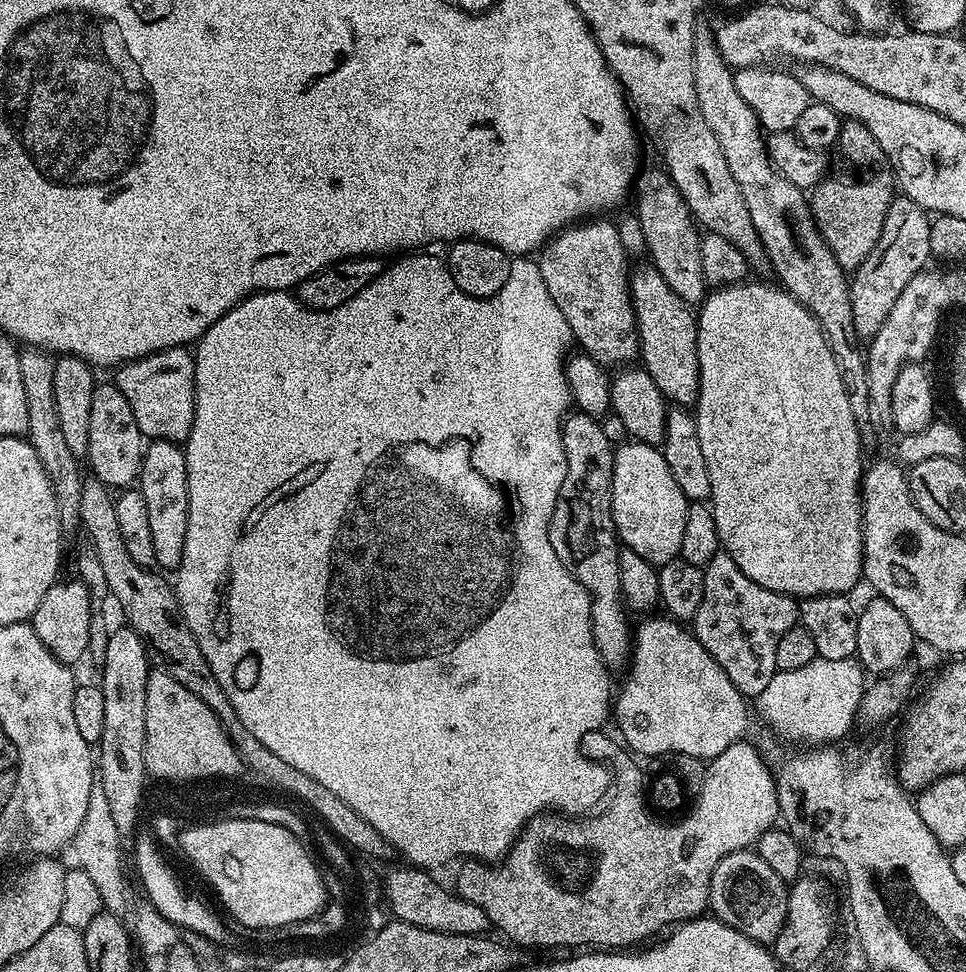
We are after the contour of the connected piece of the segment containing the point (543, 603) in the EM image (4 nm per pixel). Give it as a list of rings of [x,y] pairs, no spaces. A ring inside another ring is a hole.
[[[408,254],[408,255],[405,255],[405,256],[404,256],[404,257],[403,257],[403,258],[400,258],[400,259],[397,259],[397,260],[400,260],[400,261],[398,261],[398,262],[397,262],[397,264],[392,264],[392,265],[390,265],[390,264],[388,264],[388,265],[387,265],[387,267],[385,267],[385,268],[384,268],[384,269],[383,269],[383,271],[382,271],[382,273],[381,273],[381,274],[380,274],[380,276],[378,276],[378,277],[376,277],[376,278],[374,278],[374,280],[373,280],[373,281],[370,281],[370,283],[369,283],[369,284],[368,284],[368,285],[366,285],[366,286],[365,286],[365,288],[364,288],[364,289],[362,289],[362,291],[361,291],[361,292],[360,292],[360,293],[359,293],[359,294],[358,294],[358,295],[356,295],[356,296],[354,296],[354,297],[352,297],[352,298],[350,298],[350,300],[349,300],[349,301],[347,301],[347,302],[345,302],[345,303],[344,303],[344,304],[342,304],[342,305],[340,305],[340,306],[338,306],[338,307],[337,307],[337,308],[336,308],[336,309],[331,309],[331,310],[330,310],[330,311],[328,311],[328,312],[316,312],[316,311],[315,311],[315,310],[314,310],[314,309],[313,309],[313,308],[308,308],[308,307],[306,307],[306,306],[305,306],[305,305],[304,305],[304,303],[303,303],[303,302],[301,302],[301,300],[300,300],[300,299],[298,299],[298,298],[297,298],[297,297],[296,297],[296,296],[295,296],[295,295],[293,295],[293,293],[292,293],[292,292],[291,292],[291,291],[288,291],[288,290],[285,290],[285,291],[282,291],[282,292],[254,292],[254,293],[252,293],[252,295],[251,295],[251,296],[248,296],[248,297],[247,297],[247,298],[245,298],[245,300],[241,300],[241,301],[240,301],[240,303],[238,303],[238,304],[235,304],[235,305],[234,305],[234,307],[232,307],[232,309],[231,309],[231,310],[229,310],[229,312],[227,312],[227,313],[226,313],[226,314],[222,314],[222,318],[218,318],[218,322],[214,322],[214,326],[210,326],[210,330],[206,330],[206,334],[205,334],[205,335],[204,335],[204,336],[202,336],[202,337],[200,337],[200,339],[199,339],[199,340],[197,340],[197,341],[196,341],[196,343],[195,343],[195,345],[194,345],[194,359],[195,359],[195,361],[196,361],[196,409],[195,409],[195,410],[194,410],[194,426],[193,426],[193,427],[192,427],[192,429],[191,429],[191,430],[190,430],[190,434],[189,434],[189,435],[188,435],[188,439],[187,439],[187,441],[186,441],[186,443],[185,443],[185,444],[184,444],[184,445],[183,445],[183,450],[184,450],[184,457],[185,457],[185,458],[186,458],[186,478],[187,478],[187,479],[188,479],[188,497],[189,497],[189,498],[190,498],[190,510],[189,510],[189,511],[188,511],[188,525],[187,525],[187,526],[186,526],[186,550],[182,550],[182,562],[181,562],[181,563],[180,563],[180,566],[179,566],[179,569],[178,569],[178,571],[177,571],[177,572],[176,572],[176,573],[175,573],[175,576],[176,576],[176,575],[177,575],[177,576],[176,576],[176,580],[175,580],[175,579],[174,579],[174,591],[175,591],[175,594],[176,594],[176,600],[177,600],[177,602],[179,602],[179,604],[180,604],[180,613],[182,613],[182,615],[183,615],[183,616],[184,616],[184,621],[185,621],[185,622],[186,622],[186,626],[190,626],[190,630],[191,630],[191,631],[192,631],[192,633],[193,633],[193,634],[194,634],[194,638],[195,638],[195,639],[196,639],[196,641],[197,641],[197,642],[198,642],[198,646],[199,646],[199,647],[200,647],[200,649],[201,649],[201,650],[202,650],[202,654],[203,654],[203,655],[204,655],[204,657],[205,657],[205,658],[206,658],[206,662],[210,662],[210,670],[214,670],[214,678],[218,678],[218,682],[219,682],[219,683],[220,683],[220,685],[221,685],[221,686],[222,686],[222,690],[226,690],[226,698],[230,698],[230,706],[234,706],[234,710],[235,710],[235,711],[236,711],[236,713],[237,713],[237,714],[238,714],[238,718],[239,718],[239,719],[240,719],[240,721],[241,721],[241,722],[242,722],[242,726],[246,726],[246,730],[250,730],[250,734],[254,734],[254,738],[258,738],[258,742],[262,742],[262,746],[266,746],[266,750],[274,750],[274,754],[278,754],[278,758],[282,758],[282,762],[290,762],[290,766],[294,766],[294,770],[302,770],[302,774],[310,774],[310,778],[314,778],[314,782],[322,782],[322,786],[326,786],[326,788],[327,788],[327,789],[329,789],[329,790],[330,790],[330,791],[331,791],[331,793],[333,793],[333,794],[335,794],[335,795],[337,795],[337,796],[338,796],[338,798],[340,798],[340,799],[341,799],[341,800],[342,800],[342,802],[346,802],[346,804],[347,804],[347,806],[350,806],[350,809],[352,809],[352,810],[354,810],[354,811],[356,811],[356,812],[357,812],[357,814],[358,814],[358,815],[360,815],[360,816],[361,816],[361,817],[362,817],[362,818],[364,818],[364,819],[365,819],[365,820],[366,820],[366,822],[367,822],[367,823],[368,823],[368,824],[369,824],[369,825],[370,825],[370,826],[372,826],[372,827],[373,827],[373,828],[374,828],[374,830],[376,830],[376,831],[377,831],[377,832],[378,832],[378,834],[380,834],[380,835],[381,835],[381,836],[382,836],[382,838],[384,838],[384,839],[385,839],[385,840],[386,840],[386,842],[387,842],[387,843],[388,843],[388,844],[391,844],[391,845],[392,845],[392,847],[393,847],[393,849],[395,849],[395,851],[396,851],[396,852],[397,852],[397,853],[399,853],[399,854],[400,854],[400,852],[401,852],[401,854],[402,854],[402,855],[404,855],[404,856],[405,856],[405,858],[406,858],[406,859],[408,859],[408,860],[405,860],[405,861],[407,861],[407,863],[408,863],[408,864],[409,864],[409,865],[412,865],[412,866],[415,866],[415,867],[417,867],[417,868],[423,868],[423,869],[425,869],[425,870],[436,870],[436,869],[432,869],[432,868],[436,868],[436,867],[438,867],[438,866],[439,866],[439,864],[448,864],[448,863],[450,863],[450,862],[451,862],[451,860],[456,860],[456,859],[457,859],[457,860],[456,860],[456,861],[459,861],[459,860],[460,860],[460,859],[461,859],[461,858],[471,858],[471,859],[474,859],[474,860],[478,860],[478,861],[481,861],[481,862],[499,862],[499,861],[501,861],[501,860],[503,860],[503,859],[504,859],[504,857],[505,857],[505,856],[507,856],[507,855],[508,855],[508,850],[509,850],[509,848],[511,848],[511,847],[512,847],[512,844],[513,844],[513,843],[514,843],[514,842],[515,842],[515,840],[517,840],[517,839],[518,839],[518,838],[519,838],[519,837],[520,837],[520,832],[521,832],[521,830],[523,830],[523,829],[524,829],[524,825],[525,825],[525,824],[527,824],[527,823],[528,823],[528,821],[530,821],[530,820],[533,820],[533,818],[535,818],[535,817],[536,817],[536,816],[539,816],[539,815],[541,815],[541,814],[544,814],[544,813],[547,813],[547,812],[548,812],[548,811],[549,811],[549,810],[551,810],[551,811],[552,811],[552,812],[553,812],[553,813],[556,813],[556,814],[563,814],[563,815],[565,815],[565,816],[567,816],[567,817],[569,817],[569,818],[576,818],[576,817],[579,817],[579,816],[580,816],[580,815],[581,815],[581,814],[588,814],[588,813],[591,813],[591,812],[592,812],[592,811],[593,811],[593,809],[595,809],[595,808],[592,808],[592,807],[594,807],[594,806],[595,806],[595,804],[596,804],[596,803],[598,803],[598,802],[599,802],[599,800],[600,800],[600,799],[602,799],[602,798],[603,798],[603,796],[604,796],[604,795],[606,795],[606,796],[605,796],[605,797],[607,797],[607,796],[608,796],[608,795],[609,795],[609,792],[610,792],[610,789],[611,789],[611,788],[612,788],[612,787],[613,787],[613,784],[614,784],[614,776],[613,776],[613,773],[612,773],[612,772],[611,772],[611,771],[609,771],[609,773],[608,773],[608,772],[607,772],[607,770],[606,770],[606,769],[604,769],[604,768],[607,768],[607,767],[605,767],[605,765],[604,765],[604,764],[603,764],[603,763],[600,763],[600,762],[597,762],[597,761],[594,761],[594,760],[591,760],[591,759],[590,759],[590,758],[586,758],[586,757],[585,757],[585,756],[584,756],[584,751],[583,751],[583,750],[581,750],[581,749],[580,749],[580,743],[581,743],[581,742],[582,742],[582,738],[583,738],[583,737],[584,737],[584,736],[585,736],[585,735],[586,735],[586,734],[590,734],[590,733],[591,733],[591,732],[594,732],[594,731],[597,731],[597,730],[600,730],[600,729],[603,729],[603,728],[604,728],[604,727],[605,727],[605,725],[604,725],[604,719],[606,719],[606,718],[607,718],[607,716],[608,716],[608,719],[609,719],[609,716],[610,716],[610,713],[611,713],[611,712],[612,712],[612,711],[613,711],[613,708],[614,708],[614,680],[613,680],[613,684],[612,684],[612,680],[611,680],[611,678],[610,678],[610,677],[608,677],[608,675],[610,675],[610,669],[609,669],[609,667],[608,667],[608,665],[607,665],[607,664],[605,664],[605,662],[604,662],[604,660],[603,660],[603,659],[602,659],[602,658],[601,658],[601,656],[600,656],[600,652],[599,652],[599,651],[598,651],[598,649],[596,649],[596,639],[595,639],[595,638],[594,638],[594,634],[593,634],[593,633],[592,633],[592,597],[591,597],[591,596],[589,596],[589,595],[588,595],[588,592],[587,592],[587,591],[586,591],[586,589],[585,589],[585,588],[583,588],[583,587],[582,587],[582,585],[581,585],[581,584],[579,584],[579,583],[578,583],[578,581],[576,581],[576,579],[575,579],[575,578],[573,578],[573,576],[572,576],[572,573],[571,573],[571,572],[569,572],[569,570],[568,570],[568,568],[567,568],[567,567],[566,567],[566,566],[565,566],[565,565],[564,565],[564,564],[563,564],[563,562],[561,562],[561,560],[560,560],[560,559],[559,559],[559,558],[558,558],[558,554],[554,554],[554,546],[550,546],[550,534],[549,534],[549,533],[548,533],[548,527],[549,527],[549,526],[550,526],[550,518],[551,518],[551,517],[552,517],[552,515],[553,515],[553,514],[554,514],[554,506],[555,506],[555,505],[556,505],[556,503],[557,503],[557,502],[558,502],[558,494],[559,494],[559,493],[560,493],[560,491],[561,491],[561,490],[562,490],[562,478],[566,478],[566,450],[562,450],[562,430],[561,430],[561,429],[560,429],[560,425],[561,425],[561,423],[562,423],[562,421],[563,421],[563,419],[564,419],[564,417],[565,417],[565,416],[567,416],[567,415],[568,415],[568,413],[569,413],[569,411],[570,411],[570,409],[571,409],[571,408],[572,408],[572,407],[573,407],[573,403],[572,403],[572,392],[571,392],[571,391],[570,391],[570,390],[569,390],[569,389],[568,389],[568,379],[567,379],[567,378],[566,378],[566,374],[565,374],[565,373],[564,373],[564,365],[565,365],[565,363],[566,363],[566,357],[567,357],[567,356],[568,356],[568,355],[569,355],[569,352],[570,352],[570,349],[568,349],[568,344],[569,344],[569,345],[571,345],[571,344],[572,344],[572,343],[573,343],[573,338],[572,338],[572,331],[571,331],[571,330],[570,330],[570,326],[569,326],[569,325],[568,325],[568,323],[567,323],[567,322],[566,322],[566,318],[562,318],[562,310],[558,310],[558,306],[554,306],[554,298],[550,298],[550,290],[546,290],[546,282],[542,282],[542,270],[541,270],[541,269],[540,269],[540,265],[539,265],[539,263],[537,263],[537,261],[536,261],[536,260],[535,260],[535,259],[532,259],[532,258],[516,258],[516,259],[513,259],[513,261],[512,261],[512,265],[511,265],[511,266],[510,266],[510,276],[509,276],[509,278],[508,278],[508,279],[506,279],[506,284],[505,284],[505,285],[504,285],[504,286],[502,286],[502,288],[501,288],[501,289],[500,289],[500,290],[498,290],[498,292],[497,292],[497,293],[496,293],[496,294],[494,294],[494,295],[493,295],[493,296],[490,296],[490,297],[486,297],[486,298],[482,298],[482,297],[470,297],[470,296],[467,296],[467,295],[466,295],[466,293],[463,293],[463,292],[462,292],[462,290],[460,290],[460,289],[459,289],[459,288],[458,288],[458,286],[456,286],[456,285],[455,285],[455,284],[454,284],[454,280],[453,280],[453,279],[452,279],[452,278],[451,278],[451,276],[450,276],[450,270],[449,270],[449,269],[448,269],[448,265],[447,265],[447,263],[445,263],[445,261],[444,261],[444,260],[443,260],[443,259],[441,259],[441,257],[440,257],[440,260],[439,260],[439,258],[438,258],[438,257],[436,257],[436,256],[424,256],[424,255],[428,255],[428,254]]]

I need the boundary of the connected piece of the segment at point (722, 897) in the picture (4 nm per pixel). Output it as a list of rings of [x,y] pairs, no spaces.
[[[753,849],[731,852],[718,862],[711,875],[708,887],[711,915],[751,940],[763,944],[775,943],[785,924],[787,901],[787,883]]]

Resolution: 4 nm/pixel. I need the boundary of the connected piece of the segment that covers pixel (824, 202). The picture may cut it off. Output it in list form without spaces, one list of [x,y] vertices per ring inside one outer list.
[[[844,120],[841,123],[839,148],[845,162],[860,171],[856,181],[848,176],[829,175],[811,189],[810,203],[814,222],[834,258],[838,258],[846,270],[855,270],[866,262],[882,234],[887,210],[894,197],[894,177],[887,158],[882,154],[882,146],[878,146],[874,134],[870,134],[862,122]]]

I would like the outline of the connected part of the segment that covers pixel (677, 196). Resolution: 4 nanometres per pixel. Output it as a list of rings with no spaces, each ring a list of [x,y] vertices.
[[[663,167],[648,168],[634,180],[634,211],[641,222],[645,235],[647,259],[651,267],[666,278],[666,286],[690,306],[704,303],[706,285],[702,274],[702,250],[700,249],[701,229],[692,218],[692,211],[686,206],[682,194],[674,186]]]

